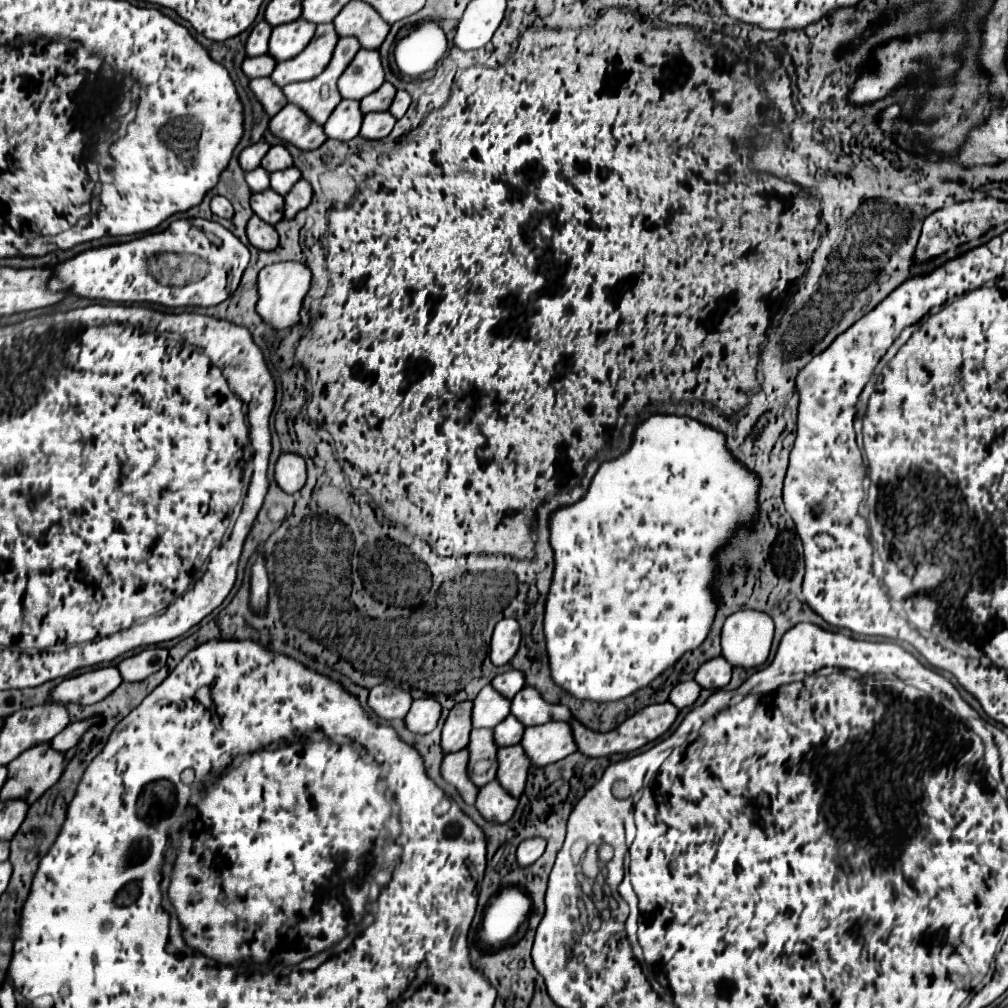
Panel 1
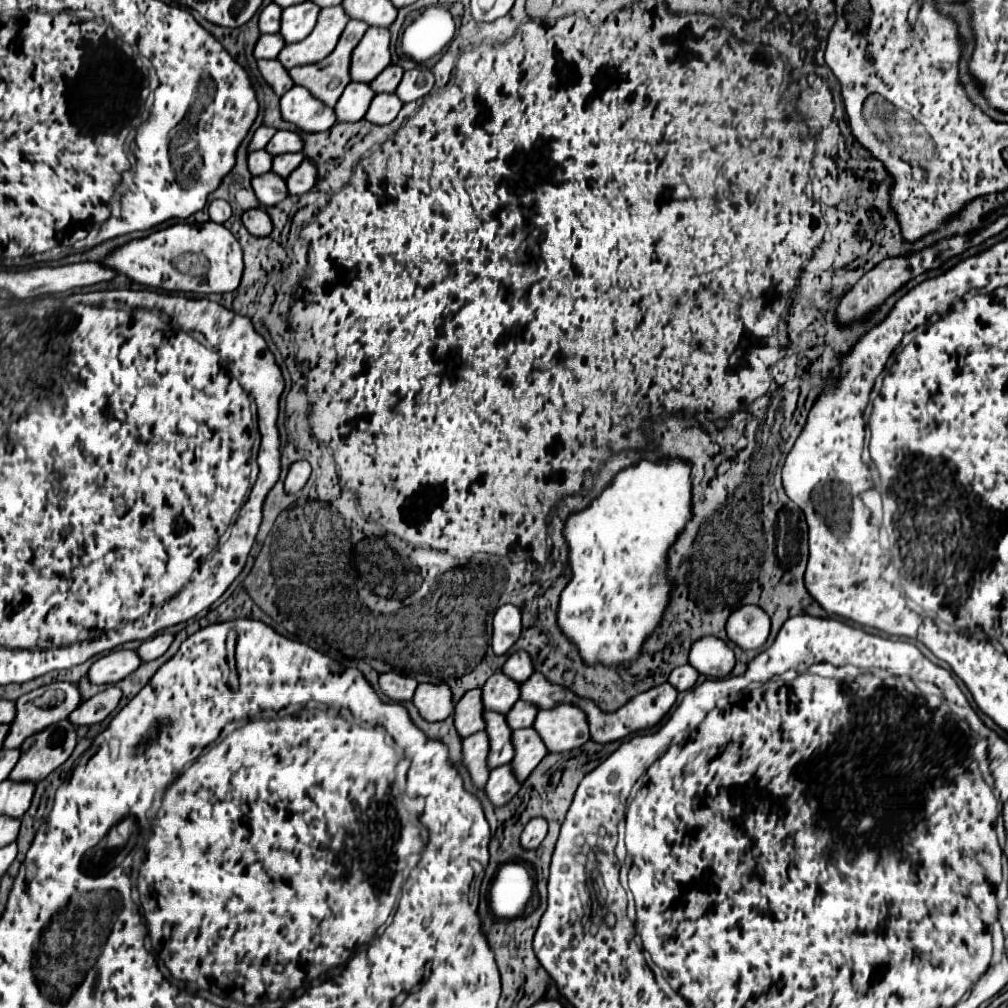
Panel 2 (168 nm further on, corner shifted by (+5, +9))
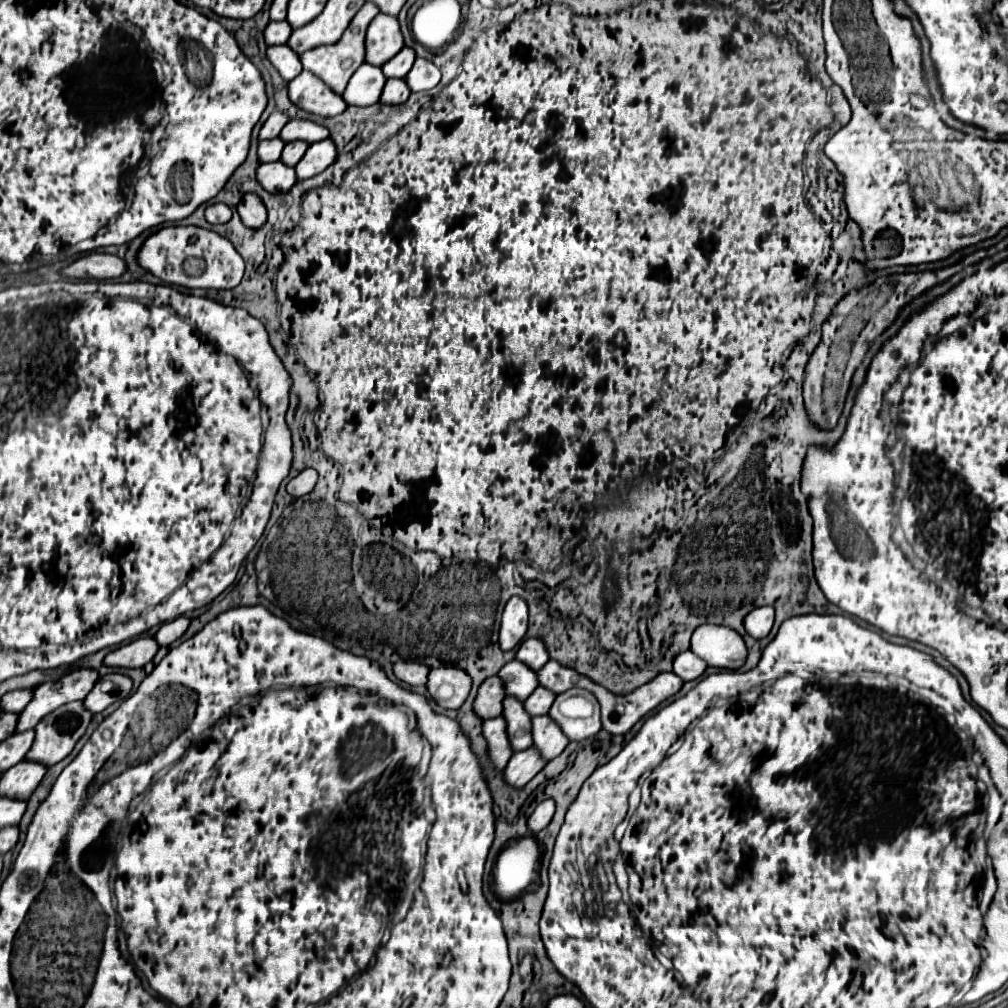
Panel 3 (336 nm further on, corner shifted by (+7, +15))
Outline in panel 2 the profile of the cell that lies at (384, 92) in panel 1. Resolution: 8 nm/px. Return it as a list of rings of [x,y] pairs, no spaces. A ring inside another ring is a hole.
[[[389,65],[389,67],[385,67],[385,71],[381,71],[381,73],[377,75],[377,79],[373,79],[369,85],[371,85],[371,89],[373,89],[375,93],[393,93],[395,87],[399,85],[401,77],[403,77],[403,69],[401,69],[399,65]]]

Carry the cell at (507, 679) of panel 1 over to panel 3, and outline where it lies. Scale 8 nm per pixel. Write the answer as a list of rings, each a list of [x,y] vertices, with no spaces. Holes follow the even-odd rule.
[[[525,639],[517,651],[517,659],[539,671],[549,661],[549,651],[541,639]]]

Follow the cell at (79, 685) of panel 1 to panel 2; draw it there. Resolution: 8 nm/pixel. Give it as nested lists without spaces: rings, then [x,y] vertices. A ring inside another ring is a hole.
[[[119,649],[119,651],[111,651],[105,657],[99,657],[87,671],[87,677],[89,683],[93,685],[113,685],[123,677],[127,677],[129,673],[133,673],[139,665],[141,661],[135,655],[135,651]]]

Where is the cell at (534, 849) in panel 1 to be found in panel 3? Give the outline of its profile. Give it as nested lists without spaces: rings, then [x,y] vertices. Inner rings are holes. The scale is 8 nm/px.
[[[545,799],[537,805],[537,809],[533,811],[533,815],[529,817],[529,831],[531,833],[539,833],[541,829],[545,829],[549,825],[549,821],[555,815],[555,801],[553,799]]]

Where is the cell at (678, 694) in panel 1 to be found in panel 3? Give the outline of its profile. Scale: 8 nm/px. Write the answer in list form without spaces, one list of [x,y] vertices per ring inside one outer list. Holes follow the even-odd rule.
[[[691,651],[679,653],[675,657],[675,663],[673,663],[673,673],[681,675],[683,681],[693,681],[693,679],[701,677],[705,673],[705,669],[707,669],[707,663]]]

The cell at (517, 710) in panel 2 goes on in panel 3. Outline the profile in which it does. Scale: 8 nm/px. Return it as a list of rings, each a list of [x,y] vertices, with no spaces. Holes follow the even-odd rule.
[[[537,687],[531,697],[525,701],[525,709],[535,717],[535,715],[545,715],[549,713],[553,701],[555,701],[555,693],[551,689],[543,689],[543,687]]]

